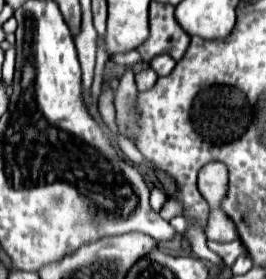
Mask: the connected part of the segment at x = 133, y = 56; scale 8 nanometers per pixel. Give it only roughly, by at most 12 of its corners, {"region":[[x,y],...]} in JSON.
{"region":[[137,50],[111,56],[120,65],[141,61]]}

